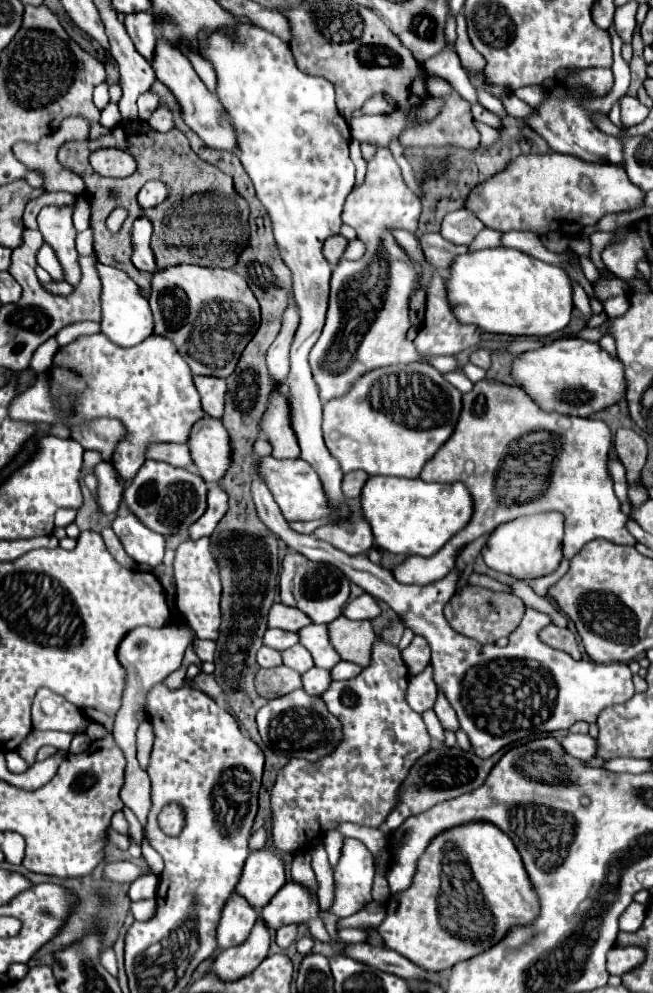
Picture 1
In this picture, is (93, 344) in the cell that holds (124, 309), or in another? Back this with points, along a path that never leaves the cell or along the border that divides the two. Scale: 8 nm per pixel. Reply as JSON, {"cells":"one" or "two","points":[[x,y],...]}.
{"cells":"two","points":[[100,332],[110,339],[112,343],[120,347],[136,346],[153,334]]}

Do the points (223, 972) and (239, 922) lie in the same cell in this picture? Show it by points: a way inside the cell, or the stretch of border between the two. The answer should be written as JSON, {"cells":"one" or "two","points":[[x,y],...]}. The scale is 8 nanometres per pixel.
{"cells":"two","points":[[218,951],[229,949],[230,947],[240,946],[240,943],[246,941],[248,935],[250,935],[252,927],[255,926],[256,919],[260,916]]}

